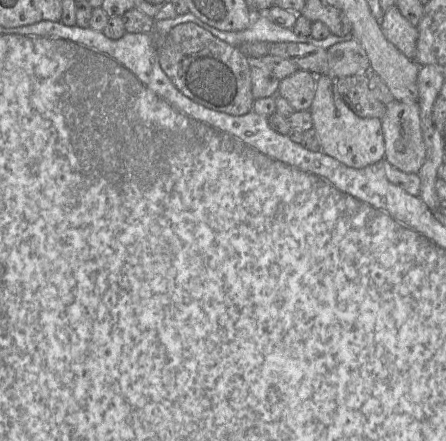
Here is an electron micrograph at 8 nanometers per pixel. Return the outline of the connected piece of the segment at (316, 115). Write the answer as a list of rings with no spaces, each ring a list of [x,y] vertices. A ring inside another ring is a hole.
[[[327,74],[315,76],[316,90],[309,112],[313,129],[320,141],[321,151],[340,163],[356,169],[382,162],[385,147],[381,119],[359,117],[340,97],[333,77]]]

